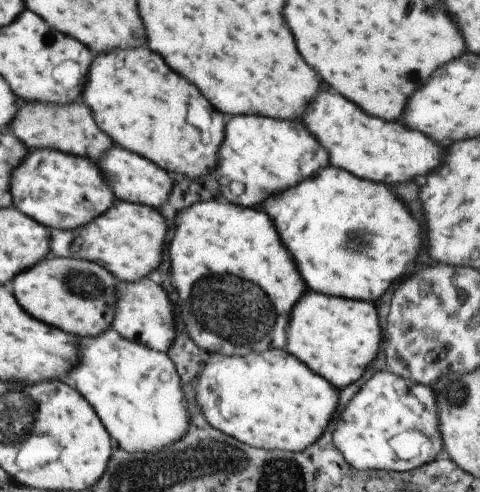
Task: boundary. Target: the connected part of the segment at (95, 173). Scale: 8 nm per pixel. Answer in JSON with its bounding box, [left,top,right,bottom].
[12,149,118,230]

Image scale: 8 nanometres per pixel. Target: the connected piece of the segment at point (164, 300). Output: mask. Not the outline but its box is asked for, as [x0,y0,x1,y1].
[111,277,177,353]

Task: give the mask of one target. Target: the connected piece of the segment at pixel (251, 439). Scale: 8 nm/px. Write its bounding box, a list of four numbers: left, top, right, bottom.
[192,348,339,453]

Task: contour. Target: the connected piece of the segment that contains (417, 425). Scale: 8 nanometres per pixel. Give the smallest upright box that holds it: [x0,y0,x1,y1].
[333,371,445,474]

